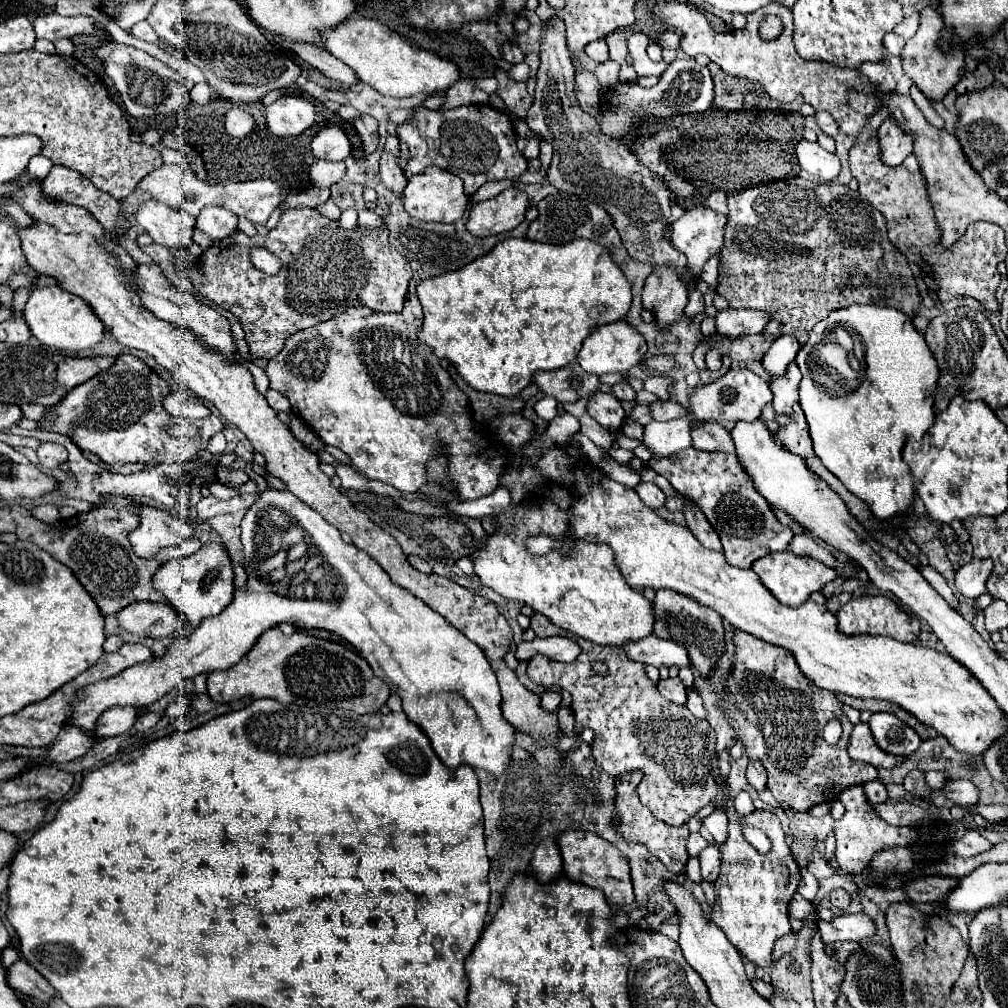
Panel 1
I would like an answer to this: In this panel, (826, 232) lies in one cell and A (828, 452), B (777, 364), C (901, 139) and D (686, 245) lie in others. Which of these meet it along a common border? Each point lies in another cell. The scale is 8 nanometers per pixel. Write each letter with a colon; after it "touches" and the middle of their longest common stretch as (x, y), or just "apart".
A: touches (853, 304)
B: touches (791, 336)
C: apart
D: touches (723, 237)

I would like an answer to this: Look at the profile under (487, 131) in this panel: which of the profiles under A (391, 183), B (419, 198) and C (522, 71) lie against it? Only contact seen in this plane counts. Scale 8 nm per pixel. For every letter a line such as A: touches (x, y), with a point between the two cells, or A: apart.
A: touches (404, 173)
B: touches (444, 170)
C: apart

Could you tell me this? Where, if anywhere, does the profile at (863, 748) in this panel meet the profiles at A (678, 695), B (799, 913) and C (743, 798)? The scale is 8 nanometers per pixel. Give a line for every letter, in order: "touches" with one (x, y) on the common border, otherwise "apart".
A: apart
B: apart
C: apart

